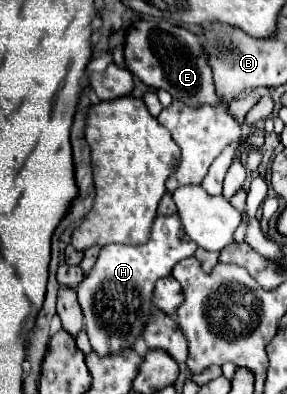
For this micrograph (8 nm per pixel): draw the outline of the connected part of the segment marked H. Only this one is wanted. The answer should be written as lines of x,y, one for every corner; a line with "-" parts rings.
172,214
154,220
152,236
144,246
110,244
100,250
94,268
76,288
84,312
86,334
96,354
118,354
136,344
152,314
152,290
156,280
170,276
174,264
182,258
194,256
196,248
196,242
184,234
178,214

